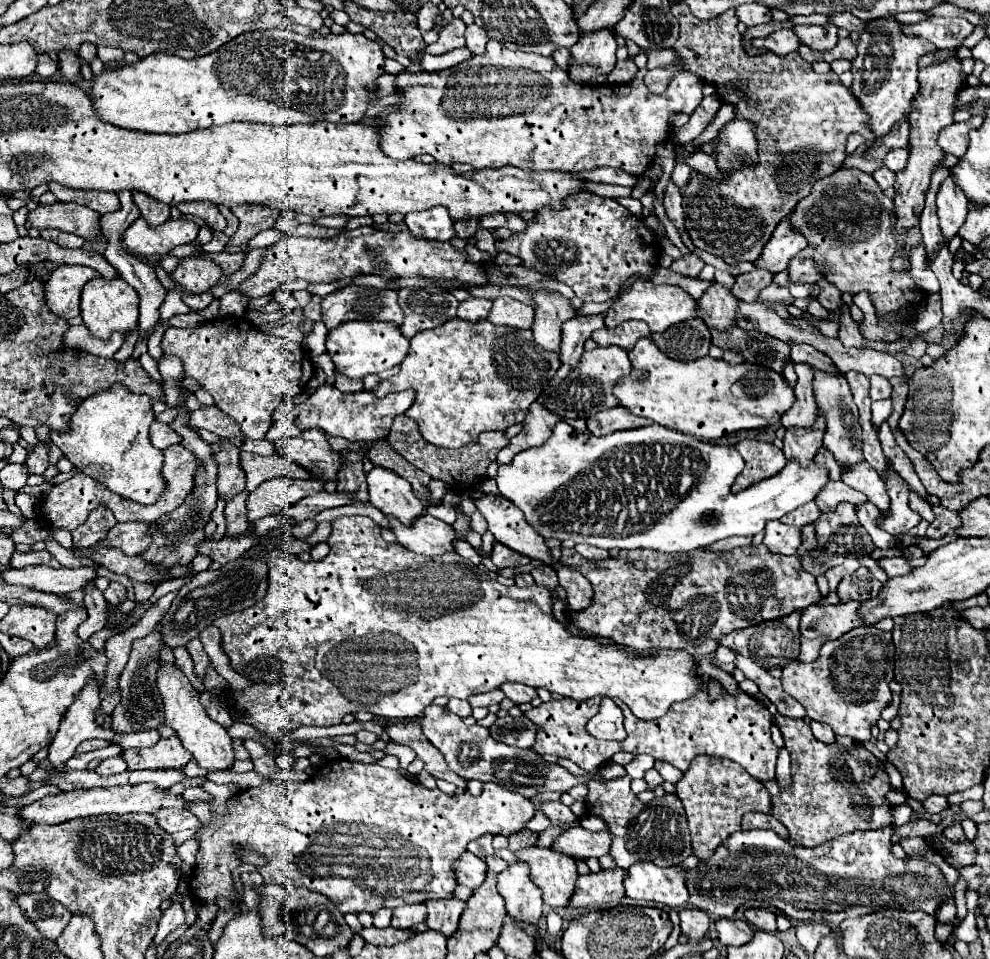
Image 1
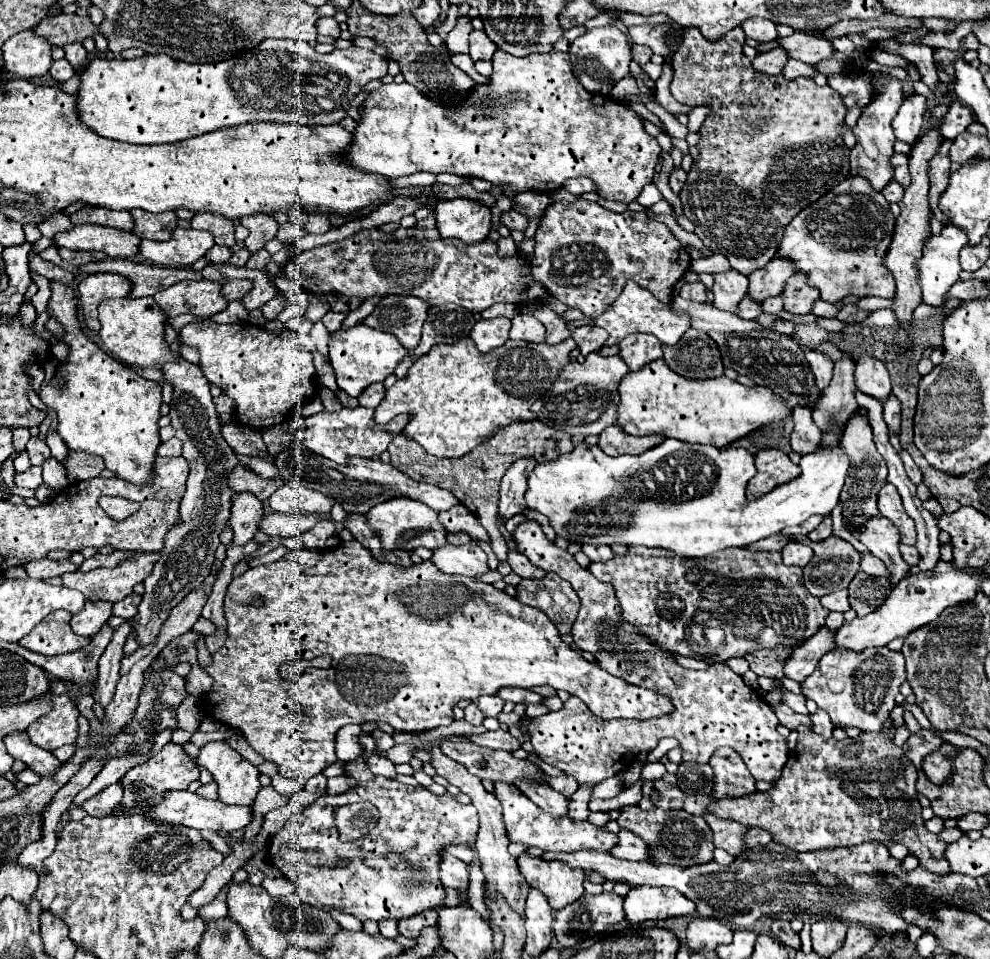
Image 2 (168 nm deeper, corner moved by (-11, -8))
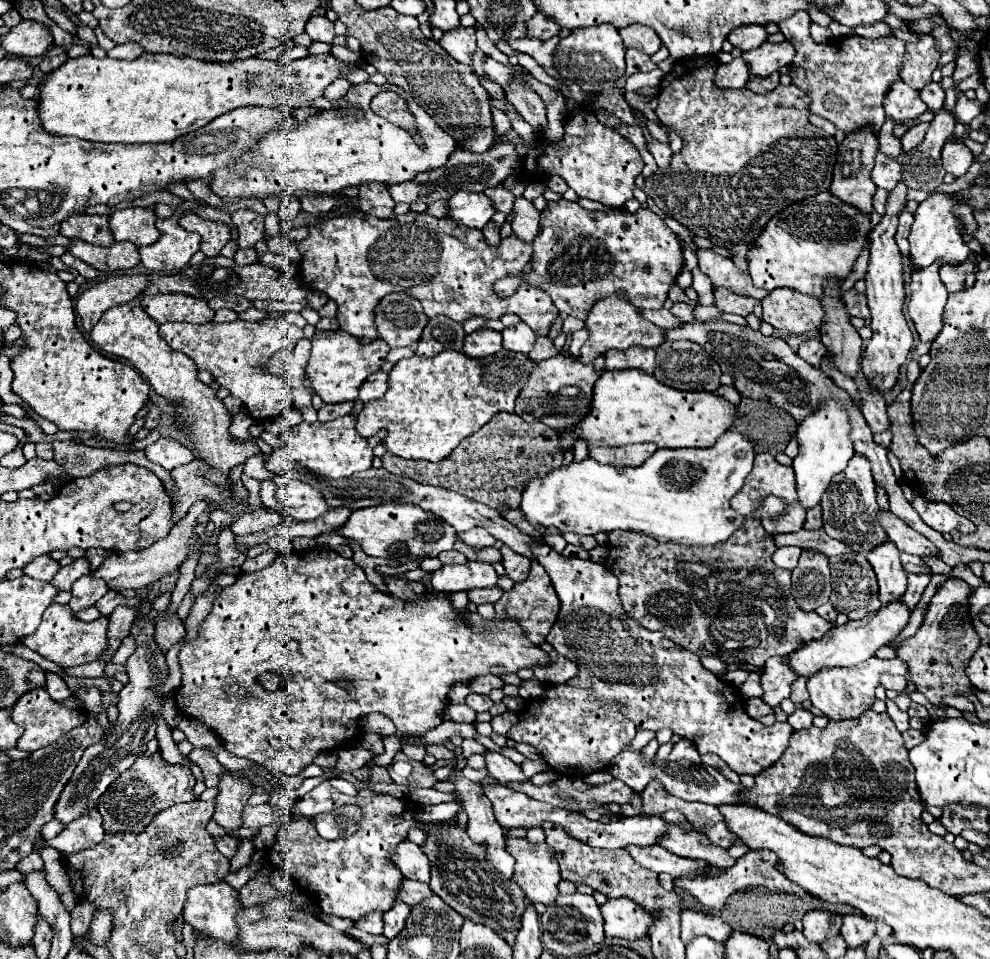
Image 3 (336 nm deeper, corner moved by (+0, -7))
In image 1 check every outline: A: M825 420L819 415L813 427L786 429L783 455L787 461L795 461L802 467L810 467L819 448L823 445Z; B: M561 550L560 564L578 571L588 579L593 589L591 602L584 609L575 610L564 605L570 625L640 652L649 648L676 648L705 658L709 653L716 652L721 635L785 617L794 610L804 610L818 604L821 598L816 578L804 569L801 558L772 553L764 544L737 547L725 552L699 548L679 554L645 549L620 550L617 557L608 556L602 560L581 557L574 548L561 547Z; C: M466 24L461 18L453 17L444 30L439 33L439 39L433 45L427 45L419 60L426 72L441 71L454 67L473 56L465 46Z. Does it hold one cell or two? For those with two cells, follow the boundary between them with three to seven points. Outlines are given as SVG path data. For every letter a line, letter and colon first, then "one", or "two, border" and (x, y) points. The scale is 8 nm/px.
A: one
B: one
C: two, border (464, 47), (448, 50), (439, 55), (425, 52)

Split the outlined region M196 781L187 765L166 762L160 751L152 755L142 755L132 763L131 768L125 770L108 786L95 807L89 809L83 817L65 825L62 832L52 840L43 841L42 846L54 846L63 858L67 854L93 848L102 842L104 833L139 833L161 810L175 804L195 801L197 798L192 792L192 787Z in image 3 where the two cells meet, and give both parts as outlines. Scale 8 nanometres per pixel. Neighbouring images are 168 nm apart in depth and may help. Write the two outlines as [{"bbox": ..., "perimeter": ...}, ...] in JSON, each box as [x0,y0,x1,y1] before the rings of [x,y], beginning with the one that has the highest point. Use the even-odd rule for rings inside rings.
[{"bbox":[95,751,197,833],"perimeter":[[[160,751],[140,756],[131,768],[108,786],[95,804],[95,808],[100,811],[105,833],[139,833],[161,810],[195,801],[197,798],[192,787],[196,781],[187,765],[166,762]]]},{"bbox":[42,807,104,858],"perimeter":[[[92,807],[87,814],[83,814],[83,817],[76,818],[76,821],[65,825],[58,836],[43,841],[42,846],[54,846],[63,858],[67,854],[93,848],[102,842],[104,833],[100,811]]]}]

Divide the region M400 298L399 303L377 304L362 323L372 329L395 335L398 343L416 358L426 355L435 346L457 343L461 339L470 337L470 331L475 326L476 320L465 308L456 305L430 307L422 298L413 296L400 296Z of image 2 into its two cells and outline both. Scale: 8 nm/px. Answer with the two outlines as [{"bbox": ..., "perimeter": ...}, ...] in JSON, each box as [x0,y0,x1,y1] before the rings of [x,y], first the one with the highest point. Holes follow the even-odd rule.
[{"bbox":[362,296,428,353],"perimeter":[[[400,296],[399,303],[376,305],[372,313],[362,323],[372,329],[395,335],[408,353],[415,350],[422,337],[422,325],[428,317],[427,305],[422,298]]]},{"bbox":[411,305,476,358],"perimeter":[[[456,305],[436,306],[428,309],[428,317],[422,325],[419,345],[411,354],[416,358],[426,355],[433,347],[457,343],[470,337],[476,320],[470,311]]]}]

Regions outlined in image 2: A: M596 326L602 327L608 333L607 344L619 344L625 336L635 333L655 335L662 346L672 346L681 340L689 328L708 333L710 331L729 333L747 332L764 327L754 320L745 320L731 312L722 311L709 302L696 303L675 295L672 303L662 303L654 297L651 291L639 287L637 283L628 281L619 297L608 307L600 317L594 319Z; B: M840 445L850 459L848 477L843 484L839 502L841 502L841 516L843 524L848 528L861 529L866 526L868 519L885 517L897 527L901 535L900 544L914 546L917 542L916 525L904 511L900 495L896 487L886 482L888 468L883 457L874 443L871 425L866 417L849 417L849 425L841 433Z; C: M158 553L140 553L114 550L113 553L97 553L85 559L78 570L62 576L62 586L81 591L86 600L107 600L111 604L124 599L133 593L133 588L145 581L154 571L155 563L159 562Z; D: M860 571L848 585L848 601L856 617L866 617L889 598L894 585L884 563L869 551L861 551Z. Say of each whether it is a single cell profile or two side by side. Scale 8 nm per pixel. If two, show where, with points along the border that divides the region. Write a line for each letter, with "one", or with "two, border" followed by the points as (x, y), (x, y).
A: two, border (670, 304), (670, 308), (674, 312), (683, 313), (687, 316), (690, 327)
B: two, border (886, 482), (877, 493), (877, 508), (882, 516)
C: two, border (133, 553), (111, 567), (98, 567), (86, 572), (77, 570)
D: two, border (860, 570), (874, 576), (888, 579)

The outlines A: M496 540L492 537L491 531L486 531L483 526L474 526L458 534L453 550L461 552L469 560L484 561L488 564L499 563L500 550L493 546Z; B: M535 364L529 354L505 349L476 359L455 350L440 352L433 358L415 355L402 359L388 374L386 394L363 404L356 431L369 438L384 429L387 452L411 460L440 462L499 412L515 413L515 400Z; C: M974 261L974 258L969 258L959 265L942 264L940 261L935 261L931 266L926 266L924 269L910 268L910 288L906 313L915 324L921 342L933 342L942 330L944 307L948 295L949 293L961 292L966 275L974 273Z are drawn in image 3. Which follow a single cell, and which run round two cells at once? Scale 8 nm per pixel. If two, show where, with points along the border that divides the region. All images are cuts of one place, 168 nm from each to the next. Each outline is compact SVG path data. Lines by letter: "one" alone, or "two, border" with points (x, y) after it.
A: two, border (458, 535), (466, 544), (470, 544), (475, 548), (492, 546)
B: one
C: two, border (942, 264), (938, 274), (948, 293)

